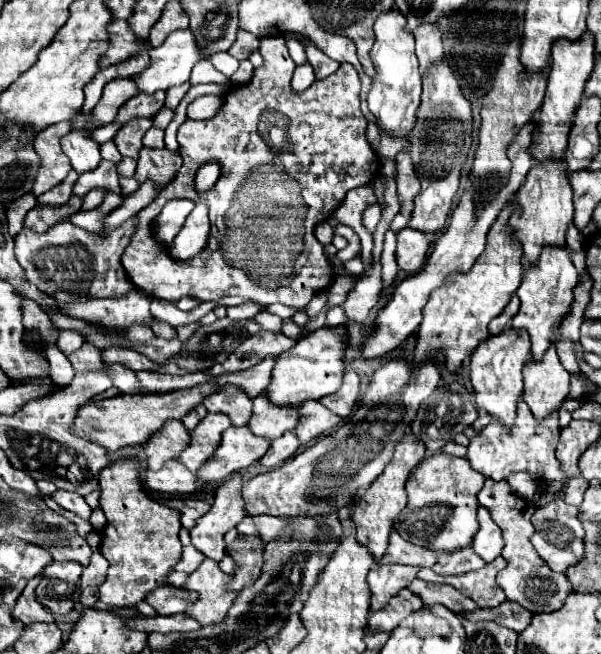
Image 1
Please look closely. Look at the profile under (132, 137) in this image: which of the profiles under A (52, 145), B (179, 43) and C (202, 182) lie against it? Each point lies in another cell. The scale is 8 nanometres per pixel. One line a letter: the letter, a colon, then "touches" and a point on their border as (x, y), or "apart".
A: apart
B: apart
C: apart

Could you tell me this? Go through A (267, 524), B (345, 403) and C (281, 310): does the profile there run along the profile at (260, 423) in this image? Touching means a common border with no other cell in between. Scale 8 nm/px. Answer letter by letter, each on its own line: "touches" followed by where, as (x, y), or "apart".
A: apart
B: apart
C: apart

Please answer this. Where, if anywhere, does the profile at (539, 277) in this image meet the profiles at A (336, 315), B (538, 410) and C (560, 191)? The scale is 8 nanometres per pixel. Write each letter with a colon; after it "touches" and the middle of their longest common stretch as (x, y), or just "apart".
A: apart
B: touches (542, 356)
C: touches (541, 253)

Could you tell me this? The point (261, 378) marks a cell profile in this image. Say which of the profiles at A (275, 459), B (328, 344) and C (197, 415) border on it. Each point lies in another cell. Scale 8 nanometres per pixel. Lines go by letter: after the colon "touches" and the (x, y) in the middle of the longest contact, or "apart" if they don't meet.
A: apart
B: touches (271, 375)
C: apart

